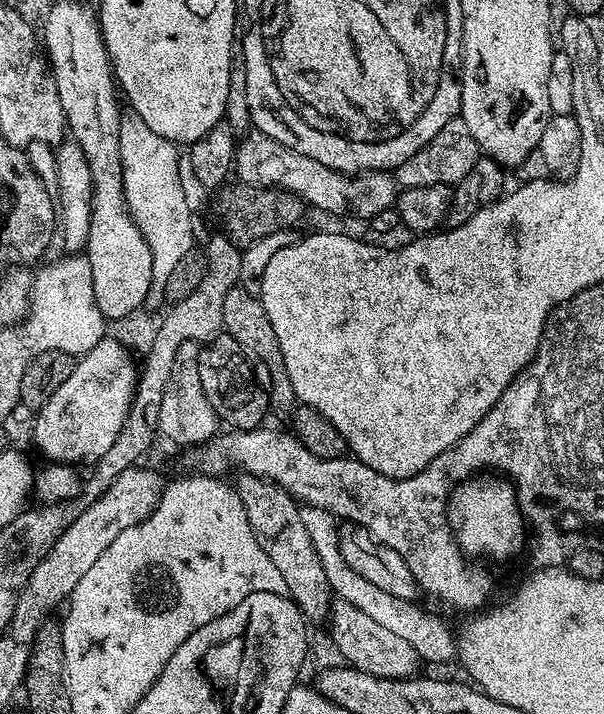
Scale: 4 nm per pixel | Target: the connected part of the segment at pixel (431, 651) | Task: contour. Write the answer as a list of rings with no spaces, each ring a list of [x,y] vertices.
[[[301,507],[302,526],[306,526],[306,534],[310,534],[310,542],[314,542],[314,550],[318,550],[318,558],[322,558],[322,568],[326,570],[326,578],[330,582],[333,593],[339,599],[352,603],[368,617],[374,618],[383,629],[391,630],[403,641],[410,642],[418,656],[429,660],[432,664],[444,664],[447,660],[456,660],[458,656],[458,636],[448,629],[448,624],[440,616],[419,608],[419,603],[411,600],[399,600],[394,594],[386,594],[371,582],[366,582],[362,574],[354,574],[350,566],[346,566],[346,558],[342,558],[340,549],[340,530],[337,517],[321,508]]]

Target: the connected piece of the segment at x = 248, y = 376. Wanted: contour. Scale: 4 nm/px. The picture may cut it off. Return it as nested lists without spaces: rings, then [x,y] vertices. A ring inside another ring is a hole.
[[[217,334],[201,347],[198,358],[198,378],[202,378],[202,390],[215,410],[217,417],[237,432],[249,432],[251,428],[265,423],[264,415],[269,415],[268,393],[258,379],[258,373],[242,346],[234,337]]]

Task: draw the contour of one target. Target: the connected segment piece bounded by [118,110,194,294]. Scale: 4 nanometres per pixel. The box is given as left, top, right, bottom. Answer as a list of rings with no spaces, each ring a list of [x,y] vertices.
[[[131,110],[120,118],[118,130],[120,161],[122,162],[122,182],[124,201],[128,203],[128,214],[140,227],[152,255],[152,292],[163,293],[166,278],[170,278],[174,266],[186,254],[193,251],[192,220],[194,214],[186,206],[186,194],[182,194],[182,182],[178,178],[178,162],[181,153],[172,141],[154,134],[146,122]]]

